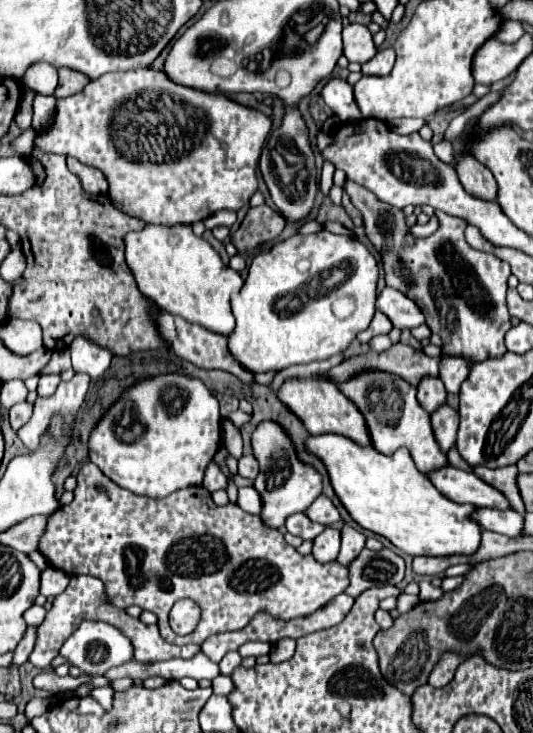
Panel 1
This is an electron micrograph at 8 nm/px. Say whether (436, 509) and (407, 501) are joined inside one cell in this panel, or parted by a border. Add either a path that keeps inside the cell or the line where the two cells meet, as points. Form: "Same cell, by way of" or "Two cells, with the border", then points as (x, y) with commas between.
Same cell, by way of (421, 517)

